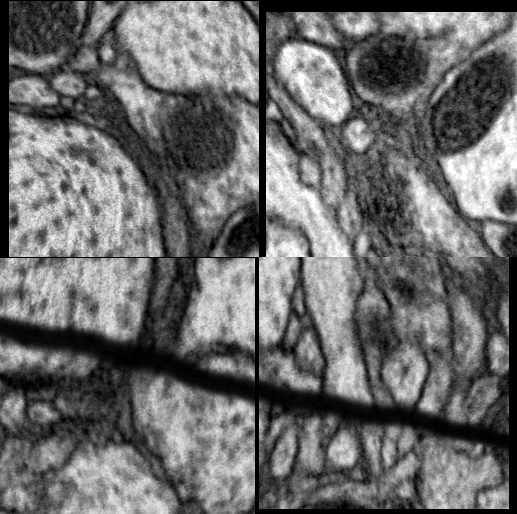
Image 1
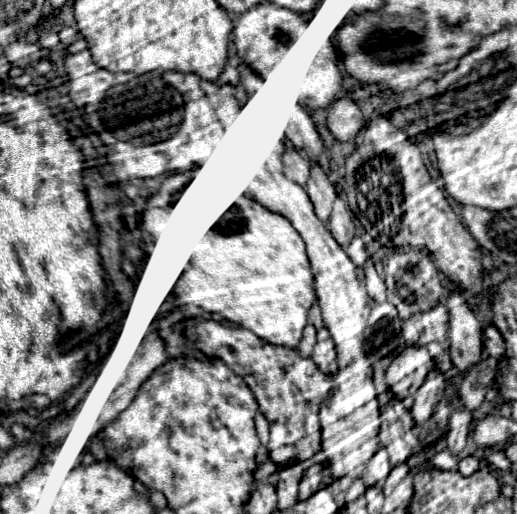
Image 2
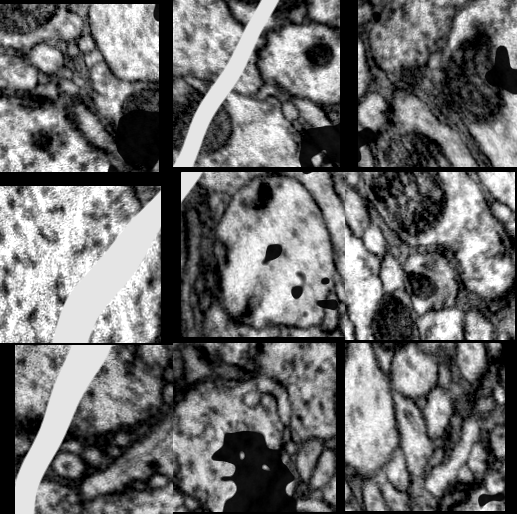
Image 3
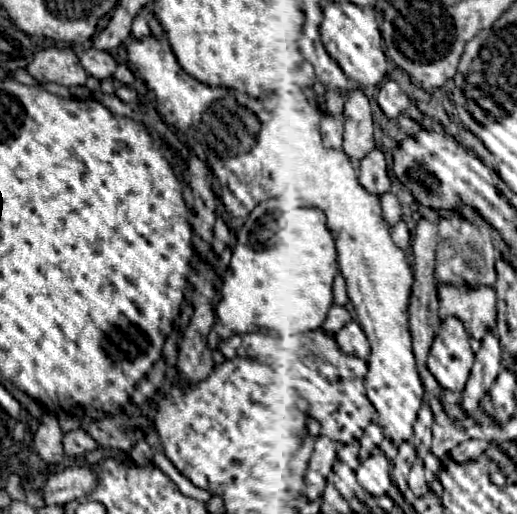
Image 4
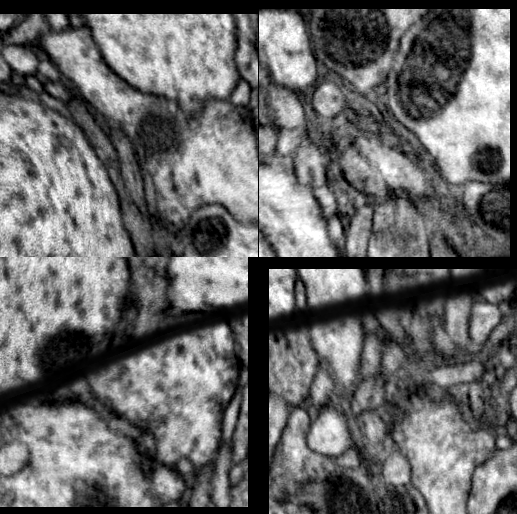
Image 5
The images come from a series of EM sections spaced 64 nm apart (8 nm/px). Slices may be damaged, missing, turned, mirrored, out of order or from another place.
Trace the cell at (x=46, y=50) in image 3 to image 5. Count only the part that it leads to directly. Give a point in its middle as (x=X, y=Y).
(x=21, y=61)

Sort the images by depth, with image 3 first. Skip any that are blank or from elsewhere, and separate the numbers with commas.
3, 2, 1, 4, 5

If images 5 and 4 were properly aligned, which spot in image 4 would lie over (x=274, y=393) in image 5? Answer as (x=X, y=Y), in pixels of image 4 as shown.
(x=327, y=429)

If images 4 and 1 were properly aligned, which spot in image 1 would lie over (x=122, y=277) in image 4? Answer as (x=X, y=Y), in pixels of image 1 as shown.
(x=80, y=301)

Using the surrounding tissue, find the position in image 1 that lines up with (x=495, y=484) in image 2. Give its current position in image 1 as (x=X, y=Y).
(x=500, y=470)

